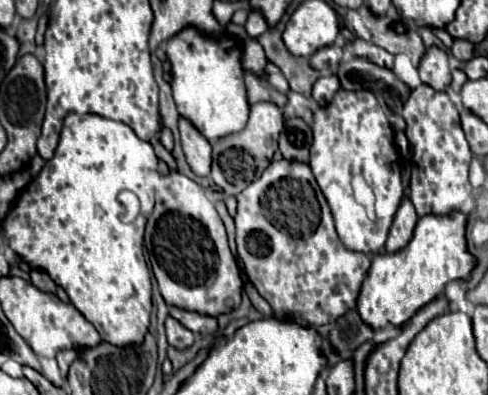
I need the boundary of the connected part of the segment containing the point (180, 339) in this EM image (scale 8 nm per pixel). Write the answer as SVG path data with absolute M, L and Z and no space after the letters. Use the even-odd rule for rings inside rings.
M168 317L166 319L166 337L168 337L168 343L176 349L188 349L192 343L194 343L194 335L192 331L188 331L184 325L180 325L176 319Z

